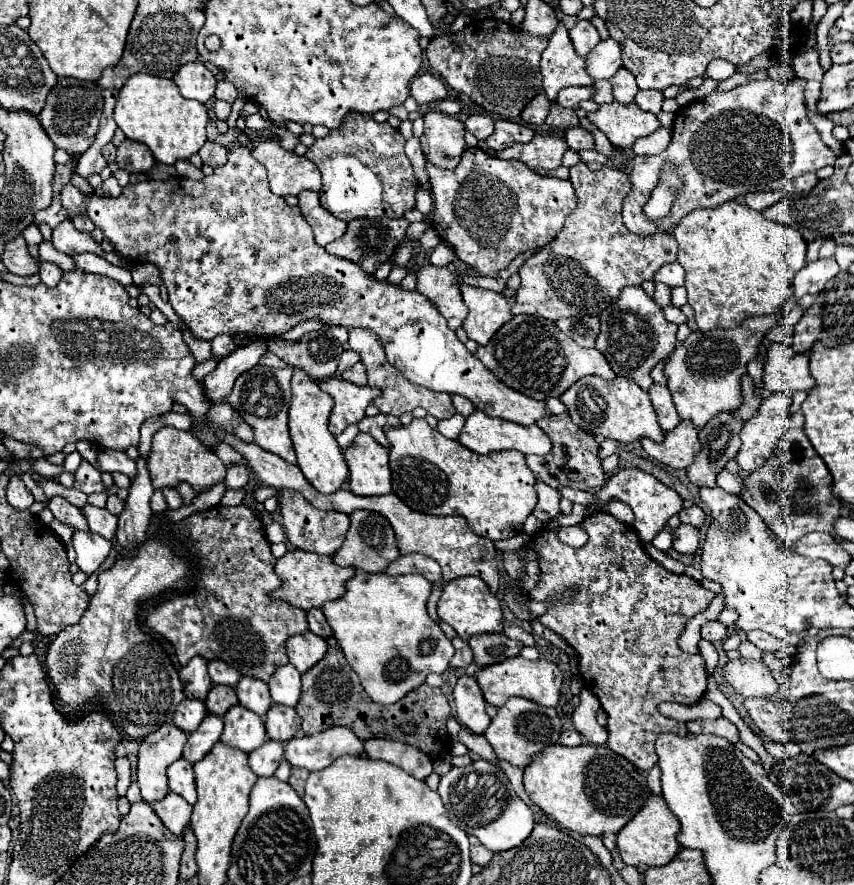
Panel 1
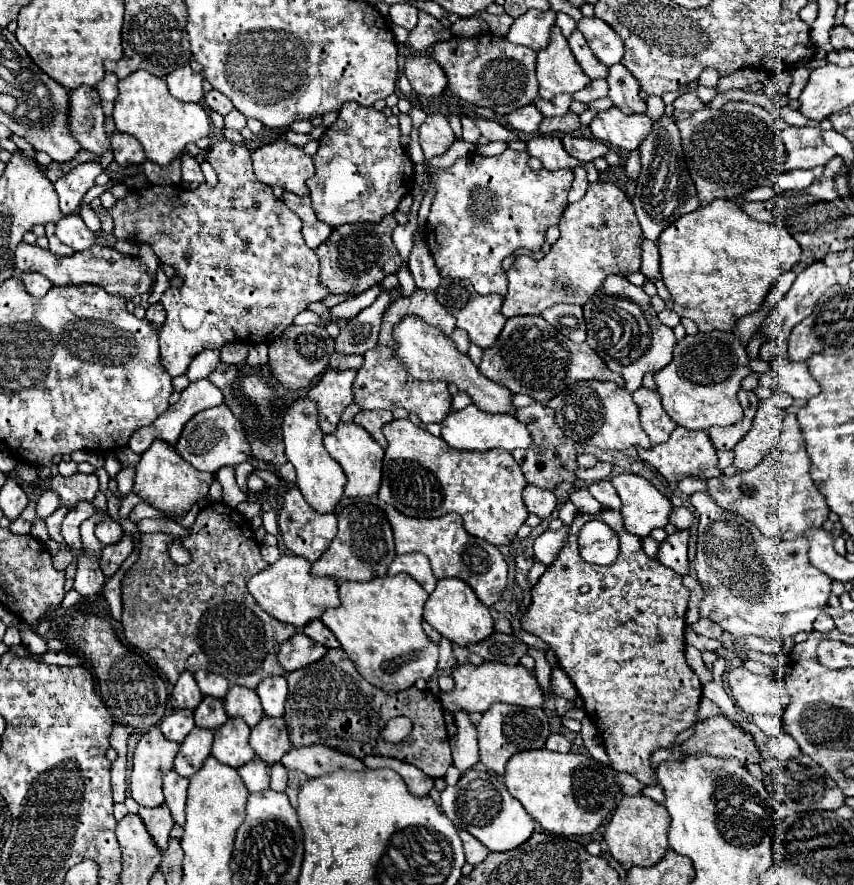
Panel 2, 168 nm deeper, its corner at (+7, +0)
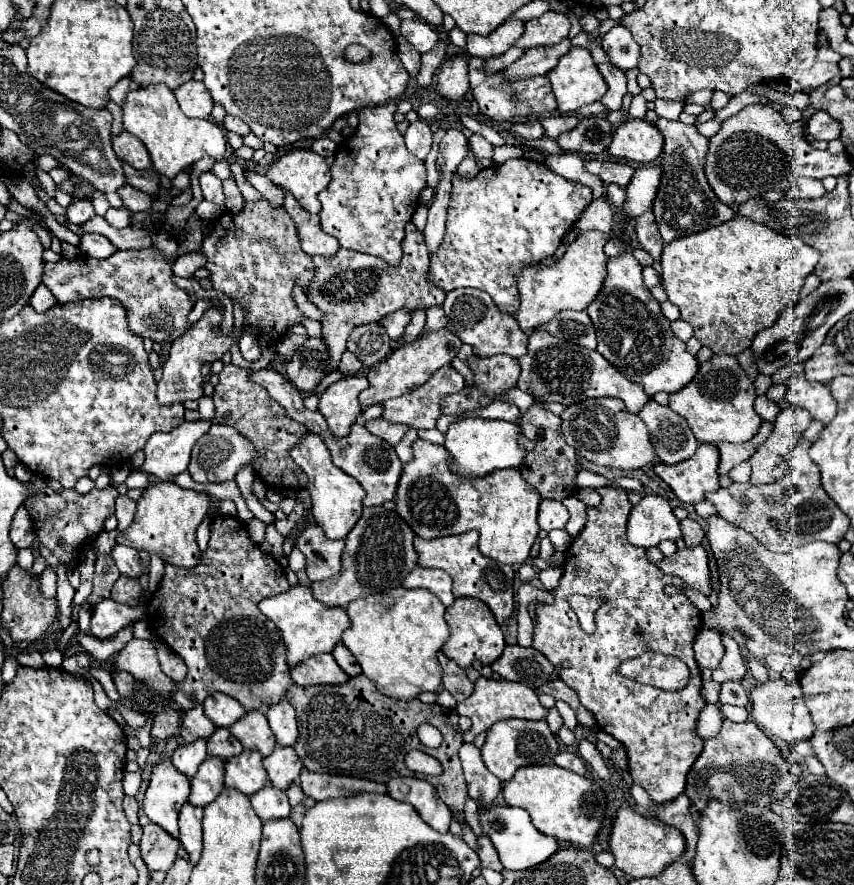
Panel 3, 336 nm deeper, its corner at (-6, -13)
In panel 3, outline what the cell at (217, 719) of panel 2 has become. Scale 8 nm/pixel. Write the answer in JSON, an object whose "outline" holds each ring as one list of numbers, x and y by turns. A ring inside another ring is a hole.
{"outline":[[215,729,215,733,207,741,207,753,221,759,239,755,241,751,243,751,243,745,239,745,239,739,231,735,229,729]]}

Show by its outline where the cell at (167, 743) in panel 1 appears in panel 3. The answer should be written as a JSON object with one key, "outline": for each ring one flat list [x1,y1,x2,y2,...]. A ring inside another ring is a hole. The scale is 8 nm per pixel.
{"outline":[[163,757,151,773,151,781,143,799,145,815,173,837,179,837,177,815,189,797,189,777,177,773,171,759]]}

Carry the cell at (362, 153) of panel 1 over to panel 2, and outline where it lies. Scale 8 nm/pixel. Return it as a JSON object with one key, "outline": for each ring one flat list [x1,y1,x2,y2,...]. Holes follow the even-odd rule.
{"outline":[[342,104,338,120,318,144,318,152,312,156,316,174,306,186,316,218,332,228,354,222,378,224,386,214,396,212,398,202,414,188,414,164,400,144,398,118,386,118,374,106]]}

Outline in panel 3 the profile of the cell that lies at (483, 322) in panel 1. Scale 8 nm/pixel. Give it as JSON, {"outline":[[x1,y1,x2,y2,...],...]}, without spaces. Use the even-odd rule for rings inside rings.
{"outline":[[455,289,449,291,443,303,447,313,447,329,457,333,463,343,469,343,479,357,493,357,493,355,509,355,513,359,521,357,527,351,527,335,517,325,517,319,509,313,497,309,491,297,479,289]]}

